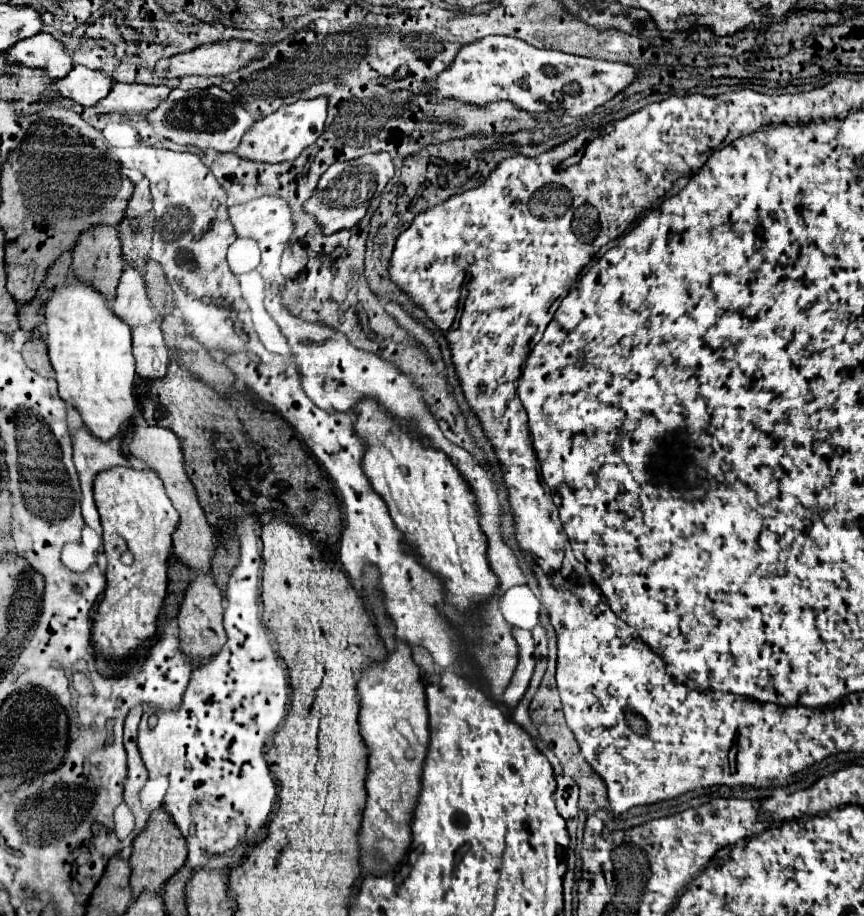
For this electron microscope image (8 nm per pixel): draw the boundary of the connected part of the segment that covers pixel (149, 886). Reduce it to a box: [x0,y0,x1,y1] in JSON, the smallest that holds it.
[130,806,188,898]

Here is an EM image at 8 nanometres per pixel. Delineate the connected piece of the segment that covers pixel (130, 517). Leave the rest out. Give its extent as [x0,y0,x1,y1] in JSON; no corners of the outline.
[92,466,178,658]

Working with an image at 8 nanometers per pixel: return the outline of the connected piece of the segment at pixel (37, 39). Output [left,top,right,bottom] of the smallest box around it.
[8,32,72,78]

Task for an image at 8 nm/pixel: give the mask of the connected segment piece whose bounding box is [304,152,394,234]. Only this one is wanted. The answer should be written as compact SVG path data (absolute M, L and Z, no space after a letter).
M370 152L354 160L336 162L322 174L316 192L304 204L304 210L318 220L318 224L326 234L352 228L364 218L366 208L384 190L384 186L392 180L392 176L394 176L394 162L388 152L374 152L374 154Z

